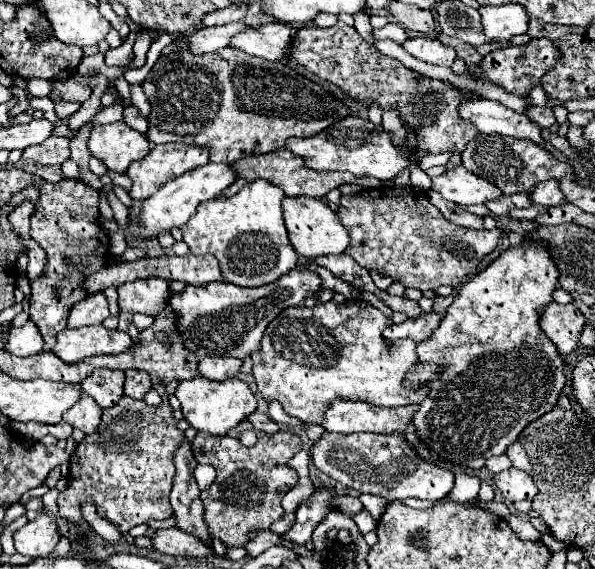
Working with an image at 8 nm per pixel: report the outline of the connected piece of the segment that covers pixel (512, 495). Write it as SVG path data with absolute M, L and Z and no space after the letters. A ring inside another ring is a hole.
M510 467L498 475L494 475L494 485L500 489L500 493L504 495L506 501L522 501L522 499L534 499L538 489L536 483L532 481L532 477L528 477L528 473Z

